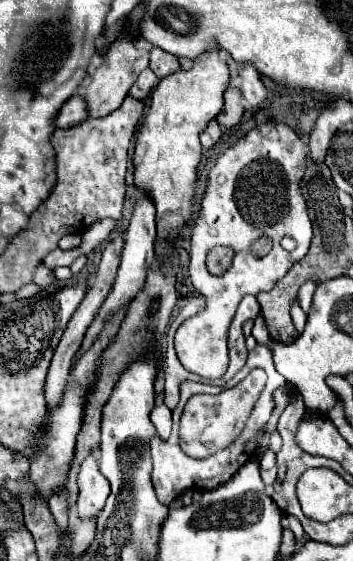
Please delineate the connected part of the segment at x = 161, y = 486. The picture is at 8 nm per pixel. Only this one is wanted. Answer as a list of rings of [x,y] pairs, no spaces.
[[[258,343],[258,345],[250,351],[248,361],[246,361],[246,365],[242,367],[242,371],[240,371],[236,377],[232,377],[232,379],[228,381],[228,385],[236,385],[238,381],[242,381],[254,367],[260,367],[260,369],[268,371],[268,383],[266,383],[266,387],[264,387],[260,399],[256,401],[256,405],[254,405],[254,409],[252,409],[252,415],[248,417],[248,421],[246,421],[246,425],[244,425],[242,435],[238,435],[238,439],[236,439],[230,447],[226,447],[226,449],[222,449],[222,451],[218,451],[218,453],[206,457],[206,459],[192,459],[192,457],[188,457],[188,455],[180,449],[180,445],[178,445],[178,421],[180,421],[180,415],[182,415],[182,409],[184,409],[186,401],[188,401],[192,395],[196,395],[196,393],[210,393],[210,395],[216,395],[216,393],[224,391],[224,387],[202,385],[202,383],[190,383],[190,381],[188,381],[188,383],[182,383],[180,403],[178,403],[178,407],[174,409],[174,429],[172,429],[172,435],[168,437],[168,441],[160,439],[158,435],[152,437],[152,441],[150,441],[150,445],[152,445],[153,464],[152,485],[158,501],[160,501],[162,505],[170,505],[173,500],[182,495],[184,489],[188,489],[188,487],[192,487],[192,485],[196,485],[196,487],[202,489],[202,491],[216,489],[218,485],[226,483],[226,481],[228,481],[228,479],[230,479],[230,477],[232,477],[232,475],[234,475],[234,473],[236,473],[250,457],[256,455],[256,443],[254,443],[256,433],[268,423],[270,413],[272,413],[272,409],[274,409],[272,393],[274,393],[274,389],[286,385],[286,379],[274,369],[274,361],[272,361],[272,355],[270,355],[270,347],[264,345],[264,343]]]

